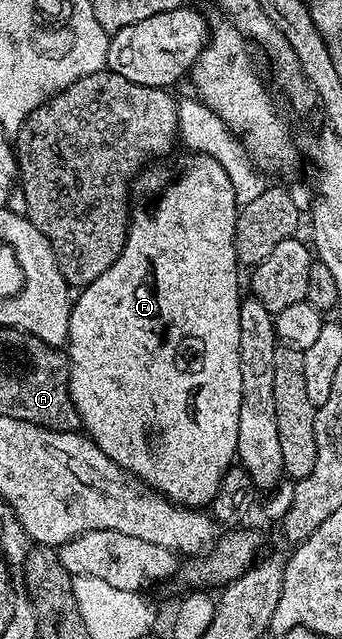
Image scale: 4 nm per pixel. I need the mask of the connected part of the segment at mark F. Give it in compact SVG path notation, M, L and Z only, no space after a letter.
M185 155L180 165L173 169L160 169L157 173L141 172L130 186L130 220L128 238L114 263L94 279L94 283L83 286L72 302L70 327L66 342L68 359L68 386L74 407L80 416L83 432L91 437L105 455L119 469L127 471L137 482L143 483L151 492L167 497L176 505L187 505L189 509L211 506L218 495L219 484L229 468L237 460L238 411L242 407L242 367L238 355L238 311L242 300L240 273L234 247L236 214L238 206L230 175L214 158Z

